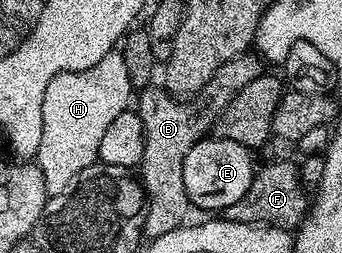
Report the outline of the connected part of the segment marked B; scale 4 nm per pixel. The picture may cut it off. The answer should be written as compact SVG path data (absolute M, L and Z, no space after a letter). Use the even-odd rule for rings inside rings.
M259 55L236 56L221 66L206 87L191 98L173 98L163 87L139 89L138 111L144 126L144 149L138 165L138 179L144 186L146 197L145 237L170 234L170 230L181 227L189 219L190 201L186 194L186 184L182 182L182 166L186 162L186 154L190 154L192 147L213 131L216 119L226 110L226 106L230 106L232 99L243 88L250 86L254 78L262 75L260 64L262 60Z

